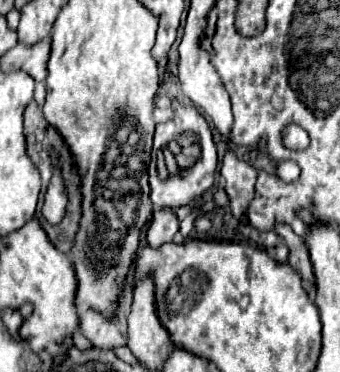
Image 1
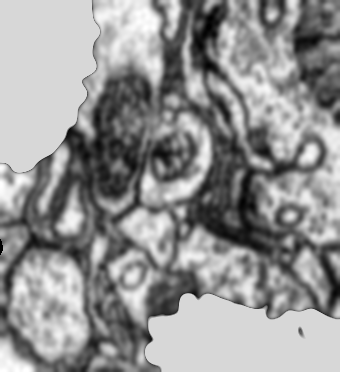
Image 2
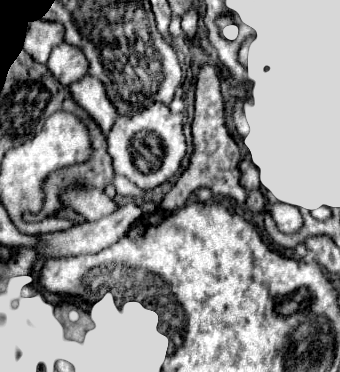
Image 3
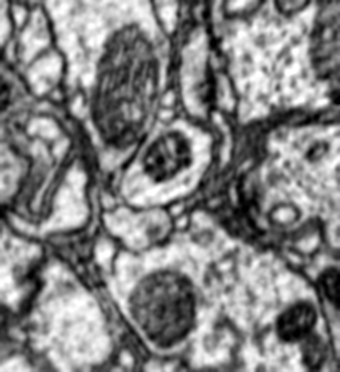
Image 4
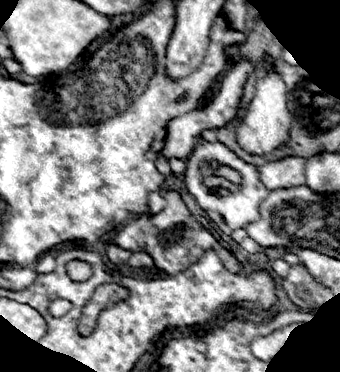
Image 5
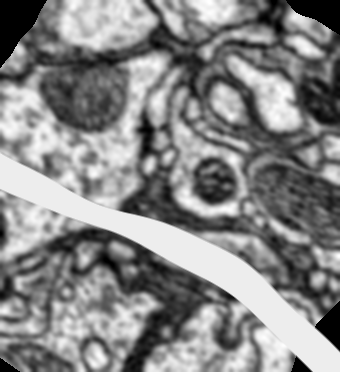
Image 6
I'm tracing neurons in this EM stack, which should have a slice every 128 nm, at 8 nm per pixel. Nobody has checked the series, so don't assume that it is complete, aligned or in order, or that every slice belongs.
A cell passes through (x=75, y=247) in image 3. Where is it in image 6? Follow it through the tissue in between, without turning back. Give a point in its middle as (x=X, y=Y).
(x=208, y=181)

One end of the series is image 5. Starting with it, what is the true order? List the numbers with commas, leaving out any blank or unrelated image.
5, 3, 6, 4, 2, 1

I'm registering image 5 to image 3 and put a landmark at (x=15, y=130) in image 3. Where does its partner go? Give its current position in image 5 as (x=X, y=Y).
(x=300, y=85)

